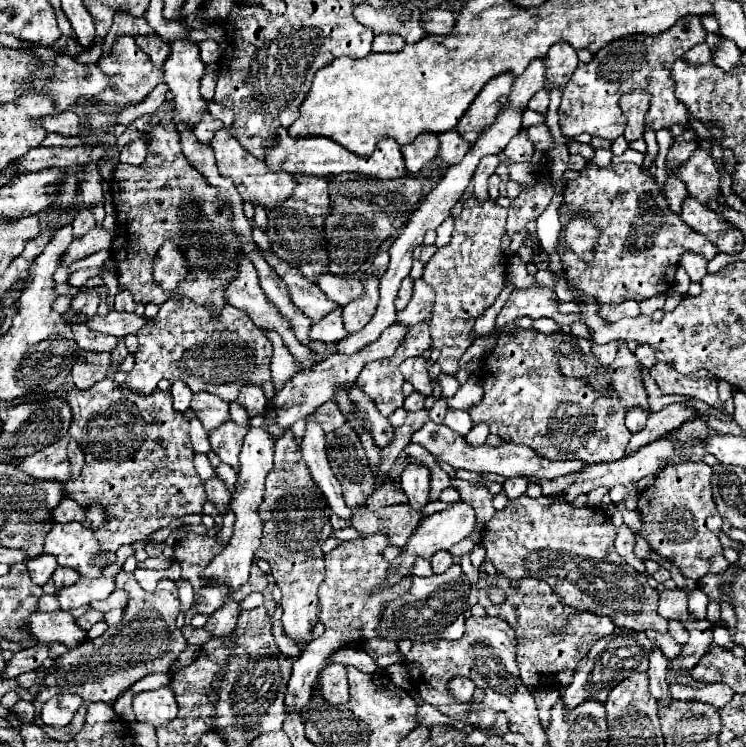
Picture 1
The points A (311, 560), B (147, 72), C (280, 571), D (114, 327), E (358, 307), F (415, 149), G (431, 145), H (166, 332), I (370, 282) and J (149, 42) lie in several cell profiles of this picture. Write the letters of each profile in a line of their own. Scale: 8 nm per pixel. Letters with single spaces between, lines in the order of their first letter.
A C
B
D
E I
F G
H
J

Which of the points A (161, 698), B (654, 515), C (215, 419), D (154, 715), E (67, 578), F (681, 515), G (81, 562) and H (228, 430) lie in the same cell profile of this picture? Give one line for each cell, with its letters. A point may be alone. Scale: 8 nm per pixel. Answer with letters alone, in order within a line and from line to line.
A D
B F
C
E
G
H

